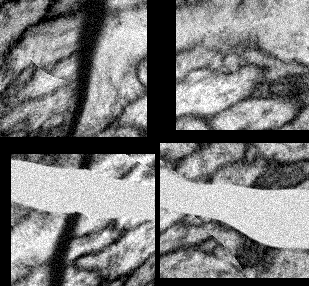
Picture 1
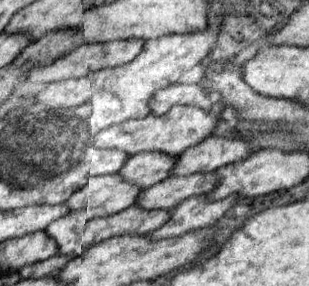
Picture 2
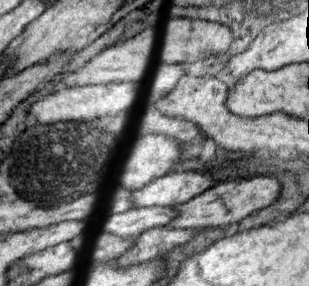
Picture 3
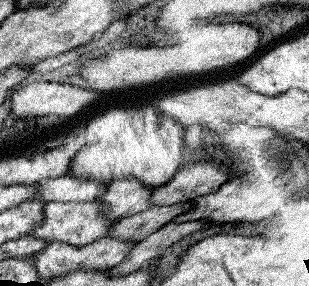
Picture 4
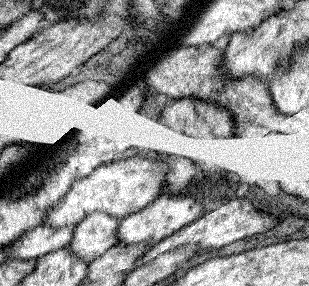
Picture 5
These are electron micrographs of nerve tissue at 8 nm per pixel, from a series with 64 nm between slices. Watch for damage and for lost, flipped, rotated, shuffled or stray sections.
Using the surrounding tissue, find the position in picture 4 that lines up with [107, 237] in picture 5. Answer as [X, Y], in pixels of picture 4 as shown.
[127, 205]

